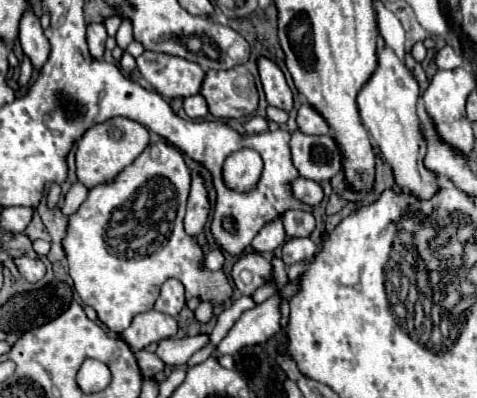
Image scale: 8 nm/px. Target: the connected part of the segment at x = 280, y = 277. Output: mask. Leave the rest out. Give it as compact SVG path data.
M273 258L273 268L275 268L275 284L277 286L283 286L287 284L287 270L285 270L285 264L281 262L281 258Z

